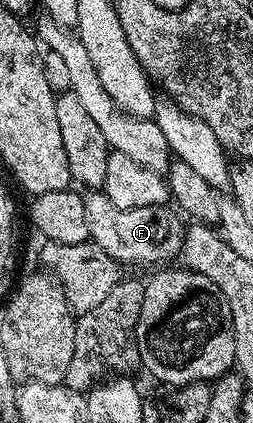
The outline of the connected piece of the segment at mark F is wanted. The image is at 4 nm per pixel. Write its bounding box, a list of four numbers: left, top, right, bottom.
[83,190,186,264]

